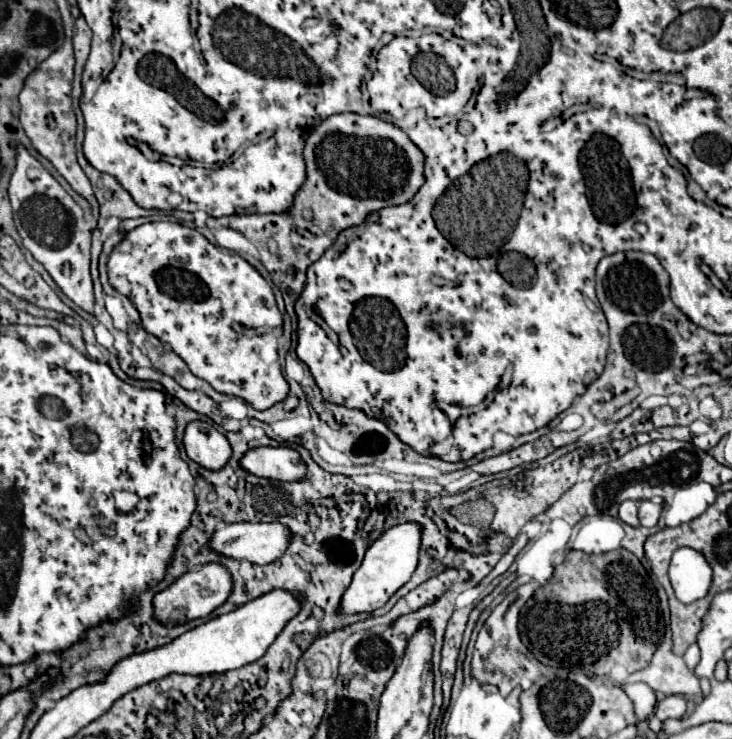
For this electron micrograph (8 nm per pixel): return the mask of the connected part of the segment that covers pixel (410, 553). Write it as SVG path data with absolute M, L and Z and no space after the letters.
M412 521L400 523L384 531L384 535L380 535L380 539L376 539L368 547L360 569L354 573L354 579L342 597L344 613L360 613L360 611L372 613L374 609L382 607L404 583L410 581L410 577L418 567L422 531L424 527L420 527L420 523L412 523Z

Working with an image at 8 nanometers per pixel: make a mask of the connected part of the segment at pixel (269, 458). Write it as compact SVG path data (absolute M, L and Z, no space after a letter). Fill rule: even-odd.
M256 447L248 449L240 459L240 469L266 479L296 481L306 475L306 465L302 463L298 451L290 447Z

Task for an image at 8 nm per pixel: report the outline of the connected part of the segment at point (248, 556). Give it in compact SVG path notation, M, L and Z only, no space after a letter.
M224 523L212 533L208 547L218 555L232 557L238 561L250 561L256 565L266 565L276 561L288 547L288 529L280 523Z

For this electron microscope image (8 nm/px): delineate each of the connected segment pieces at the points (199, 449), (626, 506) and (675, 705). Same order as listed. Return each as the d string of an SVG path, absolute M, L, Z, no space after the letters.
M192 421L184 431L184 449L192 461L206 469L222 469L232 455L228 439L206 421Z
M624 501L622 505L620 505L620 513L618 513L618 517L624 521L624 523L628 523L628 525L640 525L640 521L638 521L638 503L636 501Z
M668 695L668 697L664 697L662 701L656 703L656 709L654 709L654 715L660 721L664 721L668 717L676 717L678 719L684 713L686 713L686 701L680 695Z

